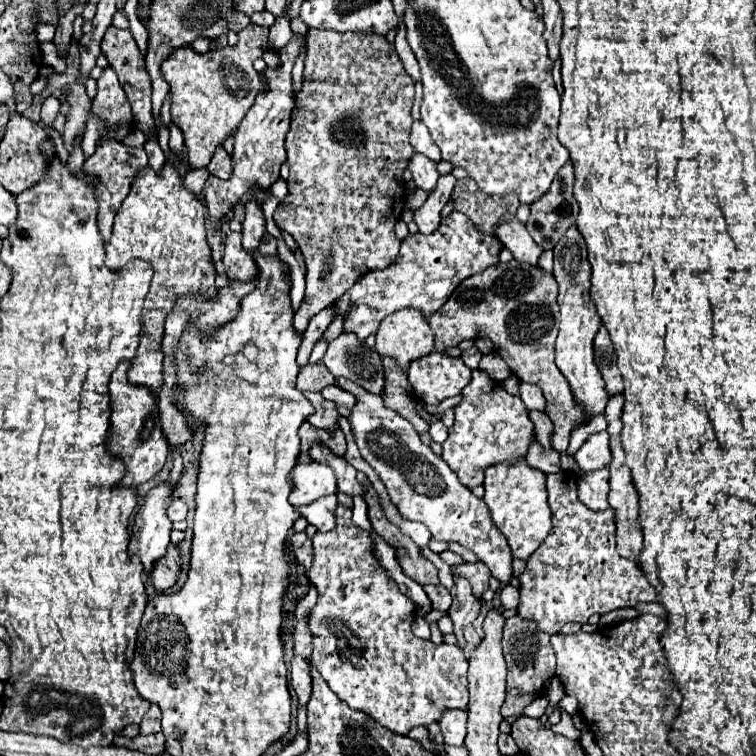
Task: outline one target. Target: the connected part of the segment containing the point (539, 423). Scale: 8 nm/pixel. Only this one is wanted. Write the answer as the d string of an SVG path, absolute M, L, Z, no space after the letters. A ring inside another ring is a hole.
M530 411L530 419L532 419L534 425L536 425L536 439L538 439L538 443L540 443L546 451L554 451L554 449L550 449L550 433L554 431L554 425L550 423L548 415L538 413L538 411Z

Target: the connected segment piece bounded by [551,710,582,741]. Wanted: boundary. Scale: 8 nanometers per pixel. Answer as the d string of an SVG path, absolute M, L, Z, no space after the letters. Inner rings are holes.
M560 710L561 720L556 725L552 725L551 729L553 732L564 735L569 739L574 739L574 741L580 741L582 737L582 731L575 728L572 724L571 715L564 710Z

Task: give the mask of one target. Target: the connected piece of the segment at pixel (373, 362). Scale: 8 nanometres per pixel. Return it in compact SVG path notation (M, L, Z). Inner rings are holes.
M342 333L338 339L334 339L328 345L322 361L334 377L346 377L370 393L382 393L382 359L374 349L366 349L366 345L360 345L354 333Z

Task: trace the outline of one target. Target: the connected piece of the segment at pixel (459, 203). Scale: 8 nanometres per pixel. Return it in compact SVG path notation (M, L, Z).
M458 179L450 195L450 203L456 211L466 213L474 227L482 233L496 235L496 227L502 215L514 215L518 209L518 199L514 195L486 195L478 189L474 179Z

